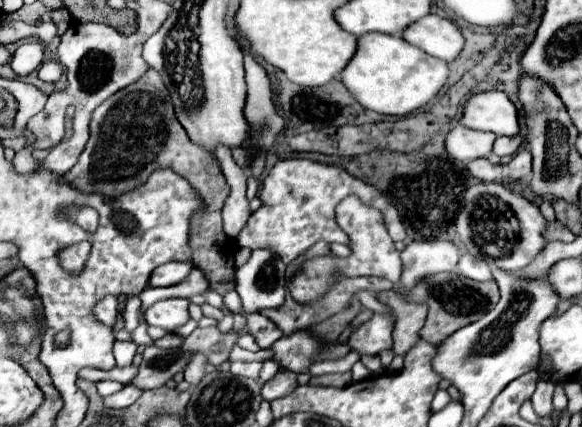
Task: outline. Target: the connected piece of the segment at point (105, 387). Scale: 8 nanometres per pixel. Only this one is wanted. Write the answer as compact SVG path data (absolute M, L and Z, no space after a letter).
M103 380L98 382L96 384L96 387L98 393L101 396L106 397L108 395L120 391L121 389L123 389L124 385L113 380Z

